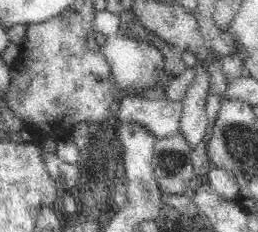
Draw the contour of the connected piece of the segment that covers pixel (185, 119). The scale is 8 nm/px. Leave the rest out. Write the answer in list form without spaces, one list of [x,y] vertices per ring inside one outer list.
[[[196,60],[193,68],[196,75],[181,99],[182,116],[179,122],[179,132],[183,134],[191,150],[194,150],[196,144],[200,144],[206,136],[208,117],[205,113],[205,102],[209,93],[209,74],[205,66]]]

